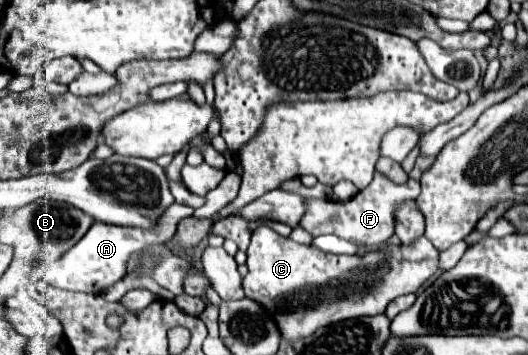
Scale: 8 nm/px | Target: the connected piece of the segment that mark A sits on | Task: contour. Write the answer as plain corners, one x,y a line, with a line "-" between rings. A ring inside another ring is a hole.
171,205
167,211
159,217
155,227
151,229
141,229
141,227
121,227
121,225
111,225
111,223
93,223
91,229
85,233
85,237
71,249
63,259
55,263
35,263
31,265
29,275
33,279
45,279
49,285
65,289
65,291
83,291
83,293
101,293
109,285
117,283
119,279
125,277
127,273
127,261
135,251
143,251
149,245
163,245
167,243
177,229
177,223
193,213
191,207
187,205

